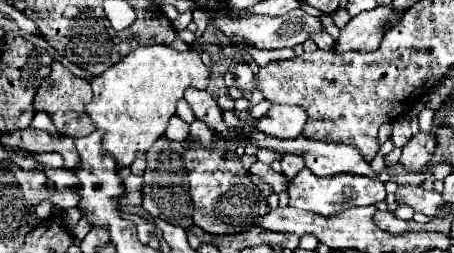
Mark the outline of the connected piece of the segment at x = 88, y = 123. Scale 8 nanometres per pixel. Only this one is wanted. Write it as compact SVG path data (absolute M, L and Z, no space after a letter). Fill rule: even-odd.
M52 63L50 75L40 83L40 87L36 91L34 111L48 113L60 135L66 135L66 137L72 137L72 139L86 137L86 135L90 135L94 131L92 119L84 111L84 105L90 101L90 97L92 97L92 89L90 89L90 83L86 79L76 77L62 63Z

